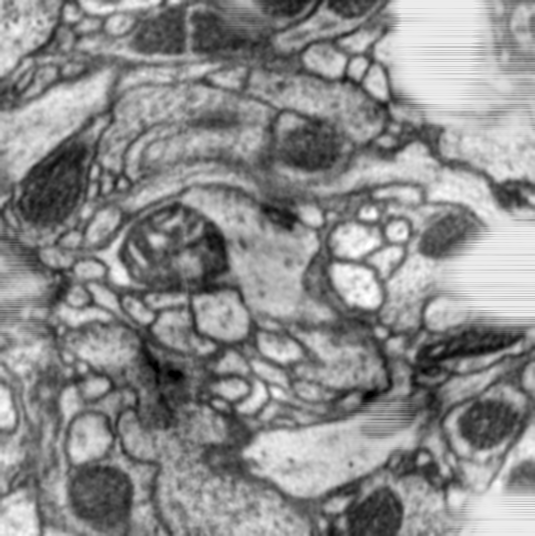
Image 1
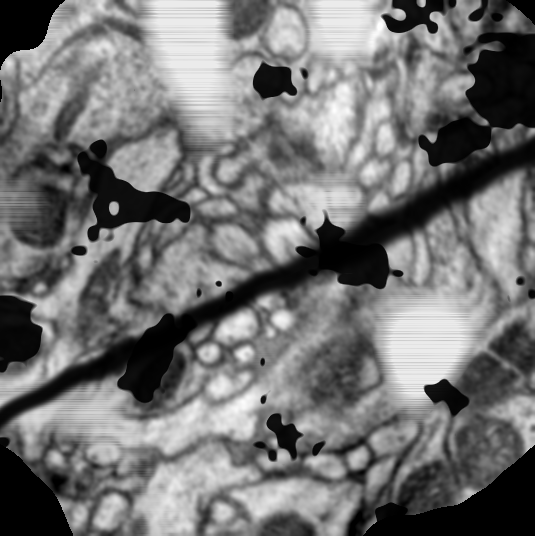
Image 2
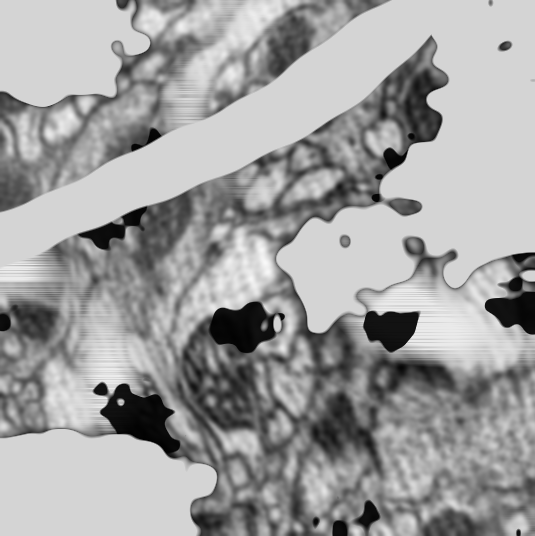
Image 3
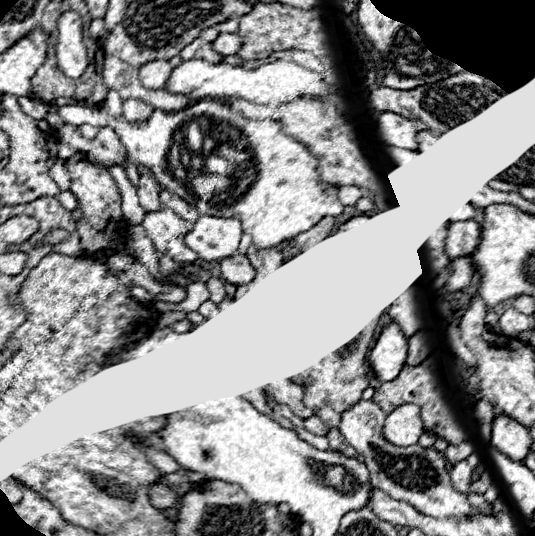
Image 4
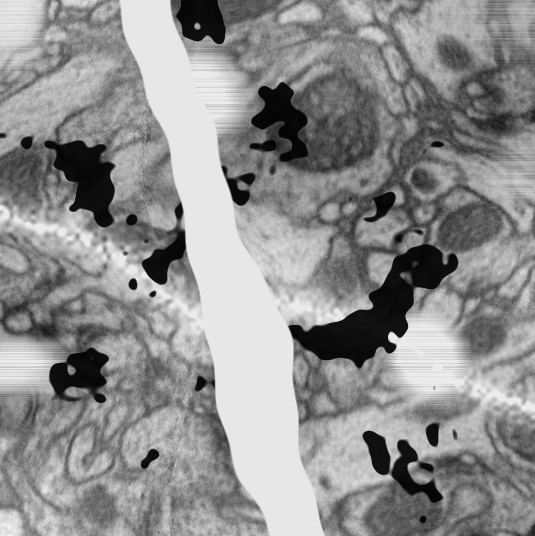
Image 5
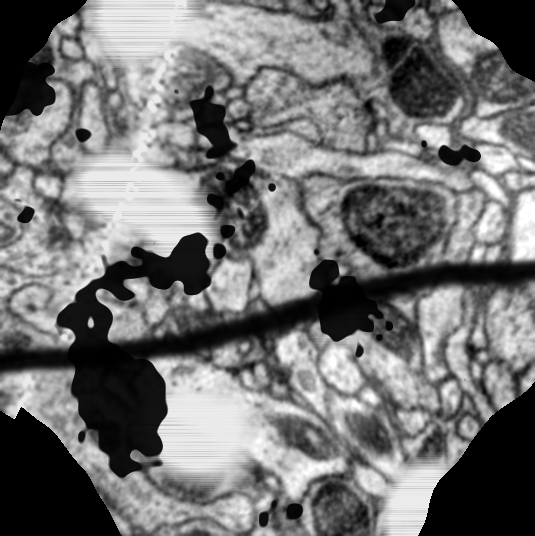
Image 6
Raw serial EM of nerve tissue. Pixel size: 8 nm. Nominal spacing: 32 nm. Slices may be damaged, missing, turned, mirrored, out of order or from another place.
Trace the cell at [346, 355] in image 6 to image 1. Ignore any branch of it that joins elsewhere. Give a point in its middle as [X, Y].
[444, 313]

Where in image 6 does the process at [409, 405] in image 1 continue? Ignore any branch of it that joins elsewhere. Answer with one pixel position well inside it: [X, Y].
[178, 386]

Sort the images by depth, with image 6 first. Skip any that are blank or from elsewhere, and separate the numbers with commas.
6, 5, 4, 3, 2, 1

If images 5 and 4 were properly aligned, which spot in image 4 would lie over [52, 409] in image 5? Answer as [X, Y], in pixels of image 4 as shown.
[14, 180]

